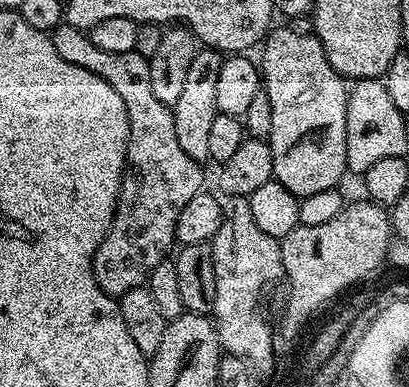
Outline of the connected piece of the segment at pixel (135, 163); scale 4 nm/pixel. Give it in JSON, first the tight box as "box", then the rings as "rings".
{"box":[51,21,202,296],"rings":[[[62,21],[61,25],[51,31],[51,37],[55,44],[55,52],[63,56],[63,60],[71,60],[71,64],[79,64],[79,68],[87,68],[87,72],[95,72],[123,100],[127,108],[127,120],[129,121],[129,147],[125,153],[125,176],[121,179],[121,191],[117,197],[117,211],[113,217],[113,223],[105,239],[99,244],[99,248],[93,257],[93,271],[95,280],[104,294],[120,296],[131,288],[146,285],[149,281],[149,273],[160,263],[166,261],[169,249],[175,246],[175,224],[179,220],[179,212],[183,212],[184,206],[191,200],[191,196],[202,193],[201,170],[202,163],[191,160],[183,147],[179,145],[179,139],[175,136],[175,120],[170,106],[163,104],[163,100],[155,97],[151,92],[151,68],[149,60],[136,50],[131,52],[103,52],[103,48],[95,48],[91,44],[88,33],[76,30],[70,22]]]}

